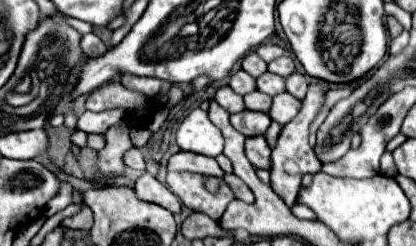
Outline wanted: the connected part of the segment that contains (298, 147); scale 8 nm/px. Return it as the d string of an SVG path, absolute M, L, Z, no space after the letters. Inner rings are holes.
M321 83L317 85L311 85L309 91L307 91L307 97L303 99L303 107L301 111L297 113L295 119L291 119L283 129L281 129L281 135L277 139L277 145L273 147L273 155L271 155L271 161L273 161L273 169L271 169L271 187L273 191L283 197L285 205L291 207L297 199L297 193L301 189L301 179L303 175L307 173L317 173L321 171L322 164L315 156L315 153L311 147L309 147L309 125L311 121L315 119L315 115L319 113L321 105L323 105L323 97L325 97L325 87Z

